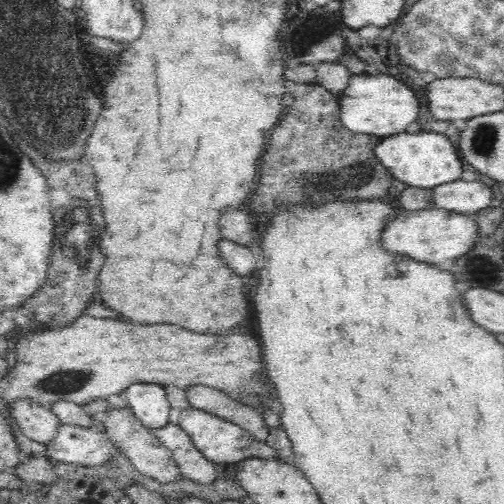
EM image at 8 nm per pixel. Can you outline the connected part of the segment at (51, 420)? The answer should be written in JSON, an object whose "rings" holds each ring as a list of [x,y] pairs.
{"rings":[[[22,398],[9,408],[10,416],[16,422],[15,426],[31,441],[48,445],[58,433],[61,422],[48,405]]]}

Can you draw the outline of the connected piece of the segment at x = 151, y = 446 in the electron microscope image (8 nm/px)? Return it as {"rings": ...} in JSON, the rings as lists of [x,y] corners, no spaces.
{"rings":[[[129,407],[111,408],[108,412],[108,418],[104,422],[103,432],[109,437],[109,440],[115,445],[118,452],[124,453],[134,468],[146,476],[155,478],[158,482],[168,484],[174,480],[181,480],[178,465],[173,459],[172,453],[162,442],[155,437],[151,429],[144,426],[136,414]]]}

